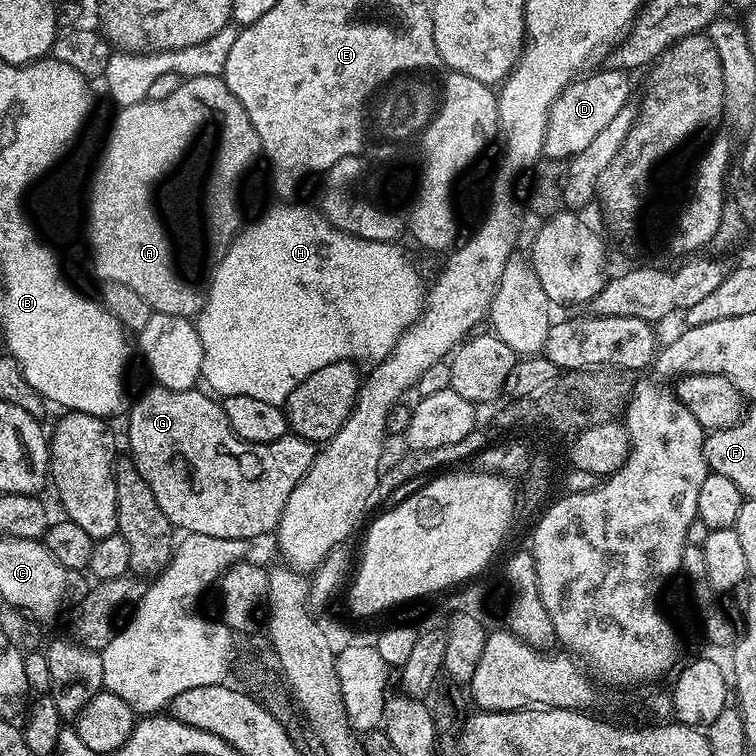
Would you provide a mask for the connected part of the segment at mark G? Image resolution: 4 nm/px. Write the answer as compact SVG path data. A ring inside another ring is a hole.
M152 386L149 392L137 398L136 405L128 412L127 451L138 466L138 474L142 474L150 490L154 490L154 498L173 529L184 528L185 533L197 532L210 534L214 538L249 542L255 541L255 536L275 533L294 486L298 486L314 462L317 445L295 434L283 436L269 444L246 442L234 434L224 413L223 403L207 391L200 391L172 392Z

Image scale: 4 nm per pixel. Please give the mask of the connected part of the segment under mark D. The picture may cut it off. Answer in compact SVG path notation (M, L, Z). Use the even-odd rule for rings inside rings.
M611 66L605 68L605 72L596 70L583 78L573 80L566 91L552 104L544 139L545 157L564 160L576 156L586 149L586 146L590 145L590 142L605 130L606 126L617 117L618 112L628 104L632 96L632 84L628 81L629 73Z

